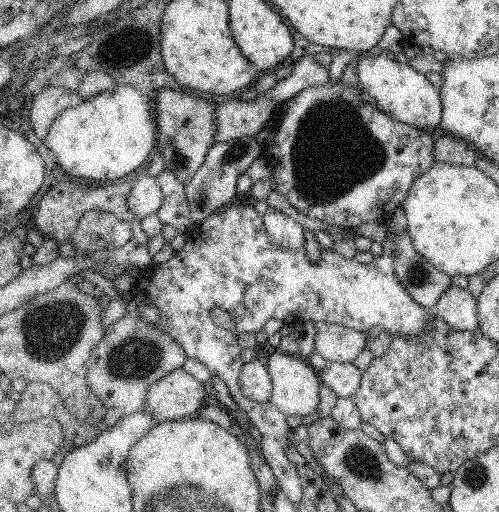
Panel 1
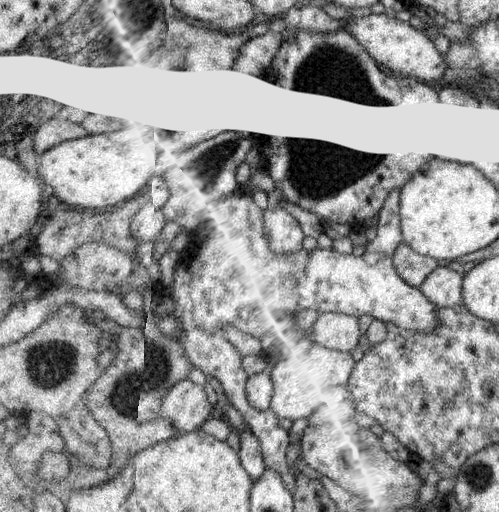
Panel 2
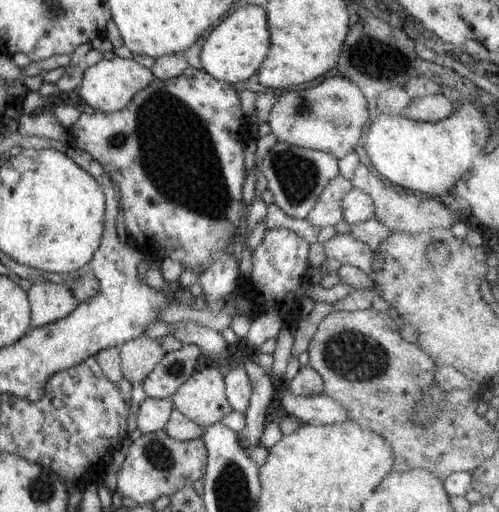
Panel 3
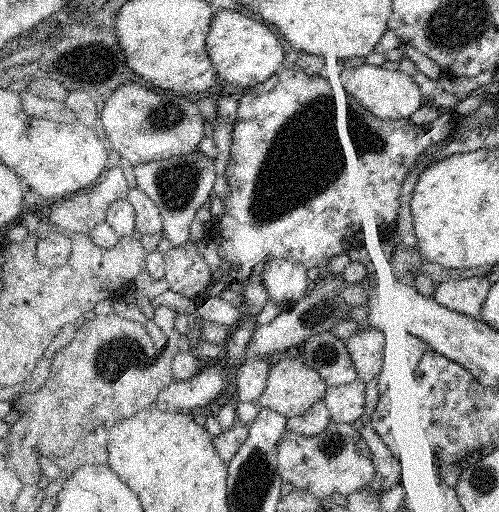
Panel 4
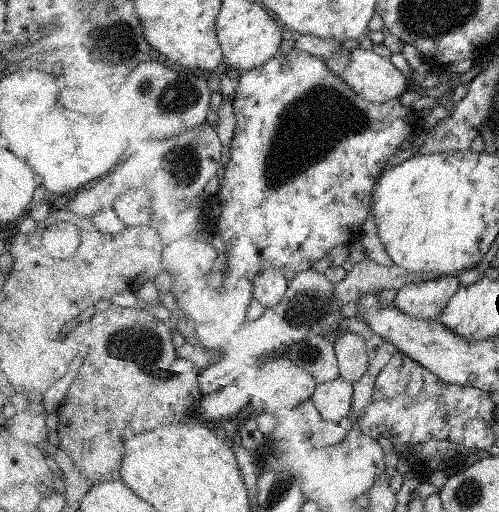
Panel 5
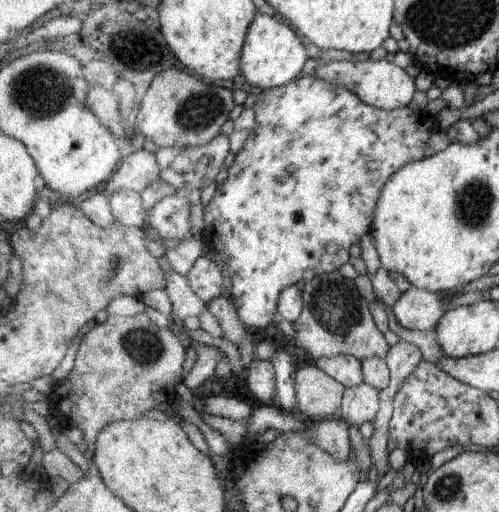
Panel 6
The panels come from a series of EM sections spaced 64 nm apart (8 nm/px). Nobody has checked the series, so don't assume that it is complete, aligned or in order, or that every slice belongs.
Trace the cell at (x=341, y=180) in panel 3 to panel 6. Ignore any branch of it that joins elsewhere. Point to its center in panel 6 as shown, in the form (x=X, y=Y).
(x=170, y=219)

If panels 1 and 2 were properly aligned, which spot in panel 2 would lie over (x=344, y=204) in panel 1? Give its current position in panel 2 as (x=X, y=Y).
(x=341, y=197)

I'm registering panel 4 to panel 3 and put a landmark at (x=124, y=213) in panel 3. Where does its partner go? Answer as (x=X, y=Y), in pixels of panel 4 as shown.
(x=396, y=204)

